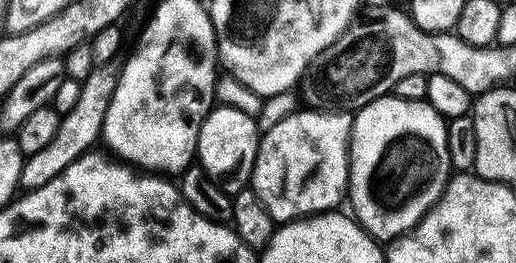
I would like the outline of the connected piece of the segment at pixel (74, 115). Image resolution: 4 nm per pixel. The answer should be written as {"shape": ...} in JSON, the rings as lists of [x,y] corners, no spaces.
{"shape":[[[118,59],[110,60],[107,64],[94,65],[90,69],[92,72],[87,77],[82,77],[77,103],[73,105],[73,110],[62,113],[57,134],[53,134],[49,146],[37,150],[37,154],[24,159],[19,179],[20,189],[30,190],[45,186],[45,182],[57,178],[57,174],[61,174],[61,170],[65,170],[65,166],[72,164],[78,156],[83,156],[96,147],[95,139],[98,141],[102,137],[105,114],[109,110],[113,90],[117,90],[120,67]]]}

